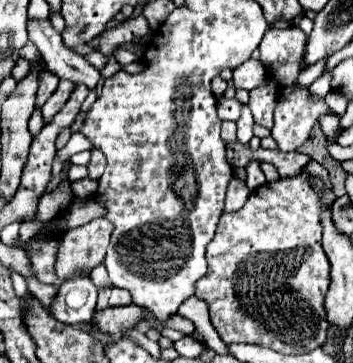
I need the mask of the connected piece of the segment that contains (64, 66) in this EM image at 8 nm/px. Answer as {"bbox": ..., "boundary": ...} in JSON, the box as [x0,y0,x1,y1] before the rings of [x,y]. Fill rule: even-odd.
{"bbox":[29,20,99,88],"boundary":[[[29,20],[29,40],[39,48],[43,60],[51,72],[61,80],[82,82],[87,88],[95,88],[99,82],[99,70],[91,66],[73,48],[63,44],[63,38],[53,30],[51,22]]]}

